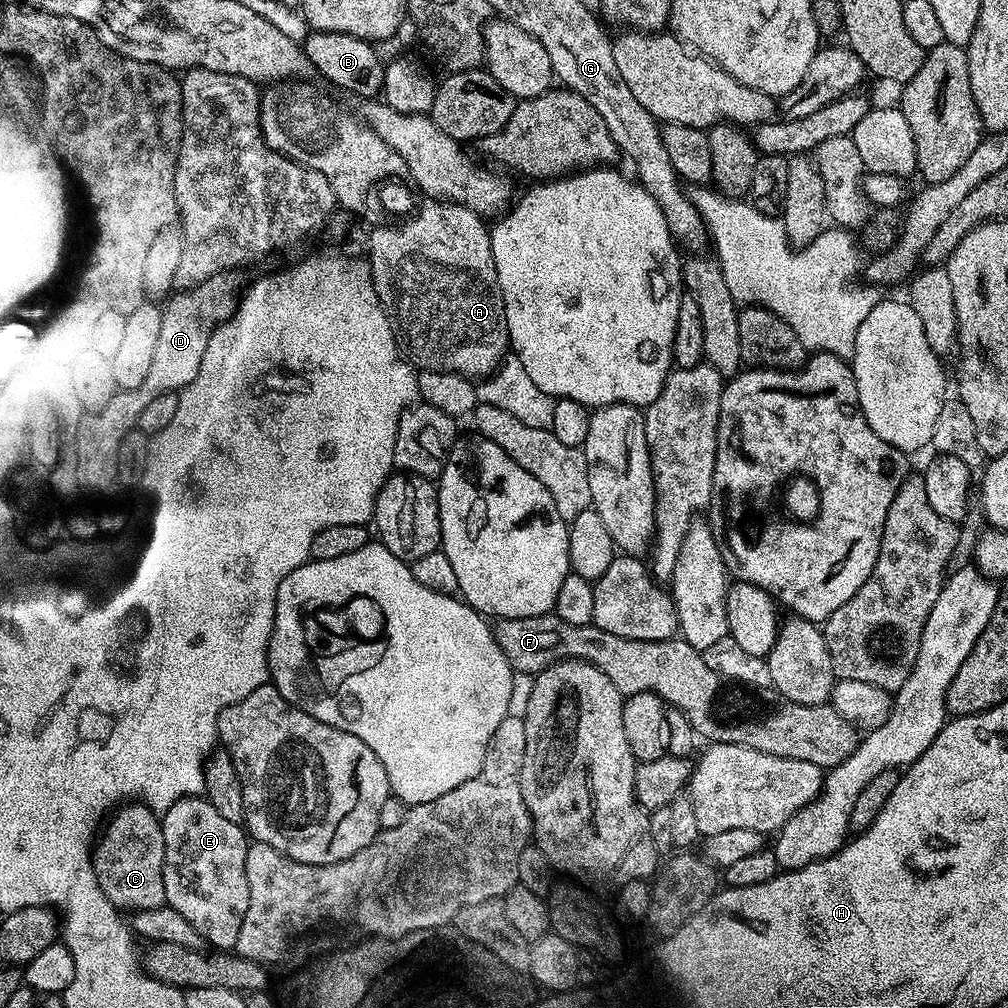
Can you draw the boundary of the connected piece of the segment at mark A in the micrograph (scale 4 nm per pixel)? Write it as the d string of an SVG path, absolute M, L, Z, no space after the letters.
M428 198L423 202L425 204L409 220L404 220L401 224L388 224L389 222L384 222L371 229L372 233L368 236L366 259L369 268L372 270L372 285L380 296L380 302L388 314L388 319L392 321L392 326L396 330L396 339L409 364L417 369L430 372L458 372L461 376L469 378L487 378L500 367L501 361L504 360L510 348L508 327L506 326L506 310L504 309L502 294L498 286L498 274L494 266L492 234L489 225L486 223L485 217L480 216L466 206L453 204L451 200L433 200Z

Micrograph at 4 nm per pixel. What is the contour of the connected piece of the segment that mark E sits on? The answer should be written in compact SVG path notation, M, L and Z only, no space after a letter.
M186 796L162 813L162 886L164 903L178 910L205 945L235 949L240 923L248 905L246 850L250 840L239 824L222 818L208 799Z

